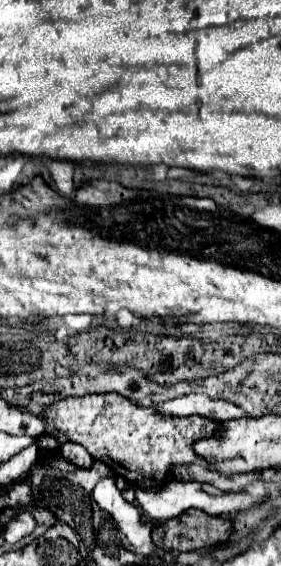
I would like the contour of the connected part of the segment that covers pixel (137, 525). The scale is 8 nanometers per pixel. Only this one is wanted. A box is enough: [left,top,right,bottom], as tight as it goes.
[93,473,155,549]

